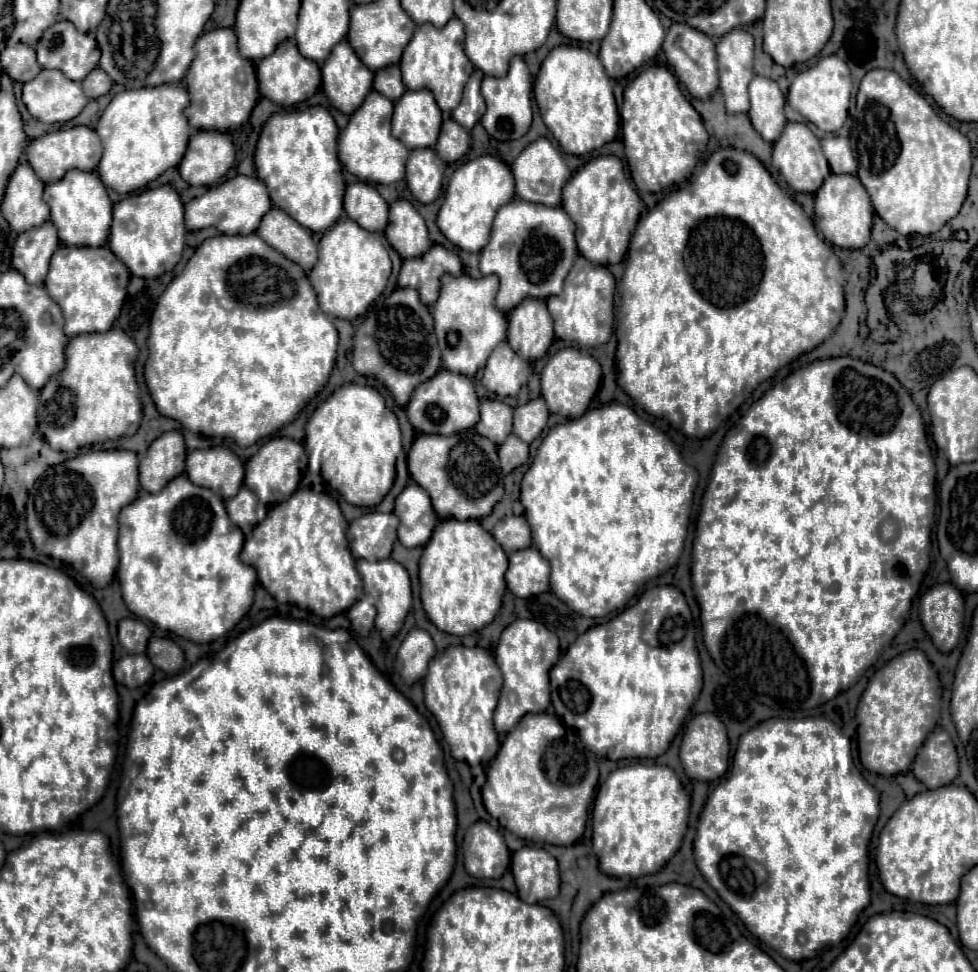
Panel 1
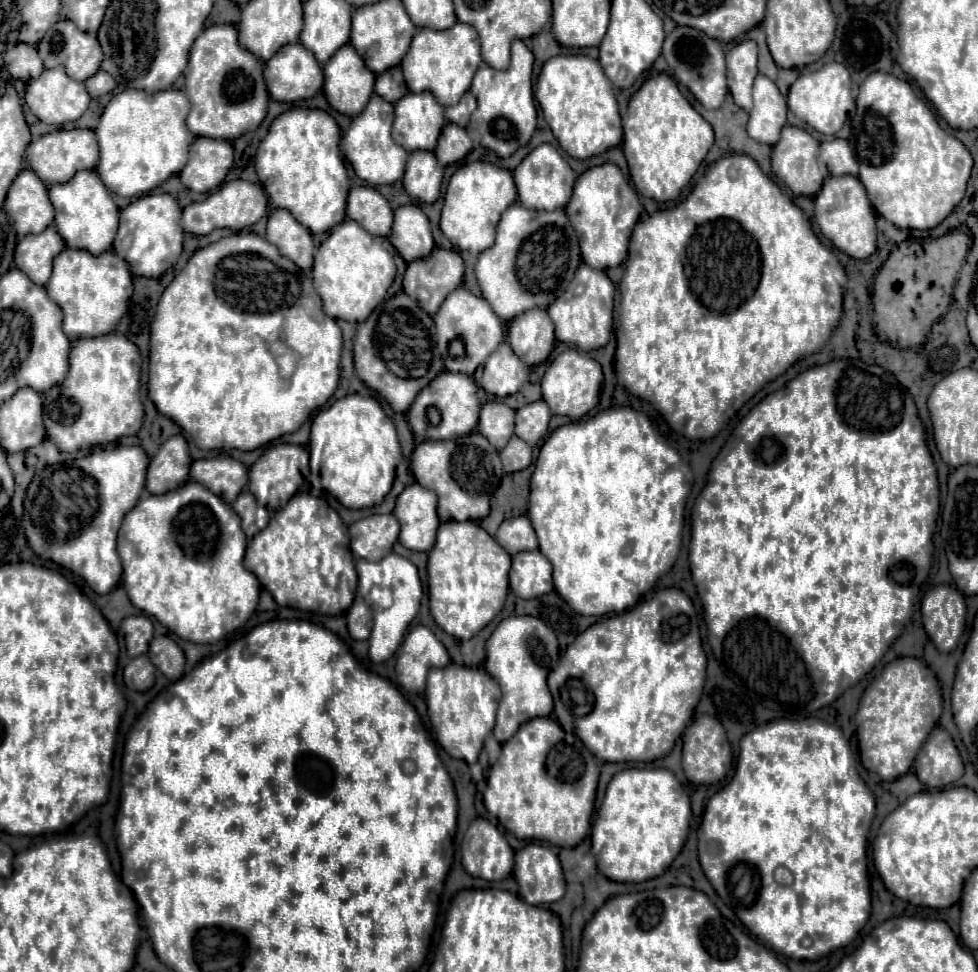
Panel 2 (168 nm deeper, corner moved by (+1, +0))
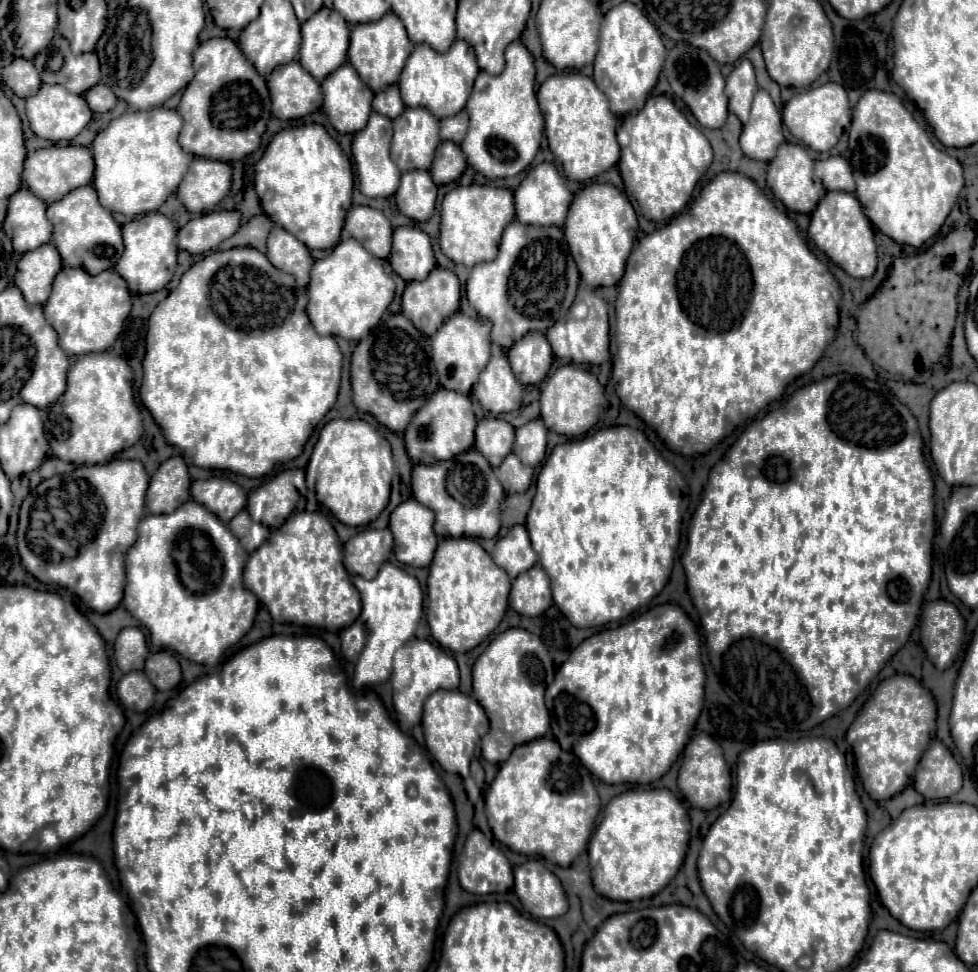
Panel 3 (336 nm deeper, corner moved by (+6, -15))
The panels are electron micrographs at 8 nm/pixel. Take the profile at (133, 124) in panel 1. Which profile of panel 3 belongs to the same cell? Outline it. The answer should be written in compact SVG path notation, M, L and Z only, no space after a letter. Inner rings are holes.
M154 108L148 112L128 110L100 130L90 146L96 162L94 188L100 204L126 216L158 210L164 200L176 192L188 164L194 158L178 144L180 128L182 116L178 110Z

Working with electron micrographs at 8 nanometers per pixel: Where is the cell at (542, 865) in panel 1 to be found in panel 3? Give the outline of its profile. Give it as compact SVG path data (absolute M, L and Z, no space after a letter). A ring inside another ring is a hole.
M538 860L514 868L514 892L534 918L558 918L568 910L560 880Z

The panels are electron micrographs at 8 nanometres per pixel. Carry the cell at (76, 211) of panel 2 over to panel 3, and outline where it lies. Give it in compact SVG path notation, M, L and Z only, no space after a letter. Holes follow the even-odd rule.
M92 186L76 188L76 192L68 192L68 196L58 200L56 204L50 204L48 220L54 224L52 244L58 248L64 266L78 266L88 274L96 274L114 268L116 260L122 256L124 244L120 224L112 218L112 212L100 206L96 190Z

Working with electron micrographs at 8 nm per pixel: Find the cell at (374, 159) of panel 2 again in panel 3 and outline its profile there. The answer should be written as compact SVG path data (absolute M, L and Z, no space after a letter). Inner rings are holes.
M372 112L372 116L368 118L368 124L360 132L354 134L352 156L356 162L360 192L368 198L392 196L396 192L396 188L400 186L402 174L396 168L396 164L392 164L392 160L390 160L390 140L392 140L392 120L388 120L386 116L378 114L378 112Z

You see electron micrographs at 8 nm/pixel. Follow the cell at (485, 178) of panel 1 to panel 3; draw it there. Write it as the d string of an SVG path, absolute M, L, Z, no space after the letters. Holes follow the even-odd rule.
M482 184L456 186L442 200L440 212L440 248L442 252L462 266L476 266L496 258L496 248L500 244L502 230L514 220L512 190L492 188Z

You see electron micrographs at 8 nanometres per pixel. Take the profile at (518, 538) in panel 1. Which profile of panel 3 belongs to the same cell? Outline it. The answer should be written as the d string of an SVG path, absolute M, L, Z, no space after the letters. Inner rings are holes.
M514 526L508 530L506 536L502 536L494 550L492 560L508 572L510 578L516 578L520 572L526 572L532 568L532 564L538 562L538 556L528 540L528 532L524 526Z

